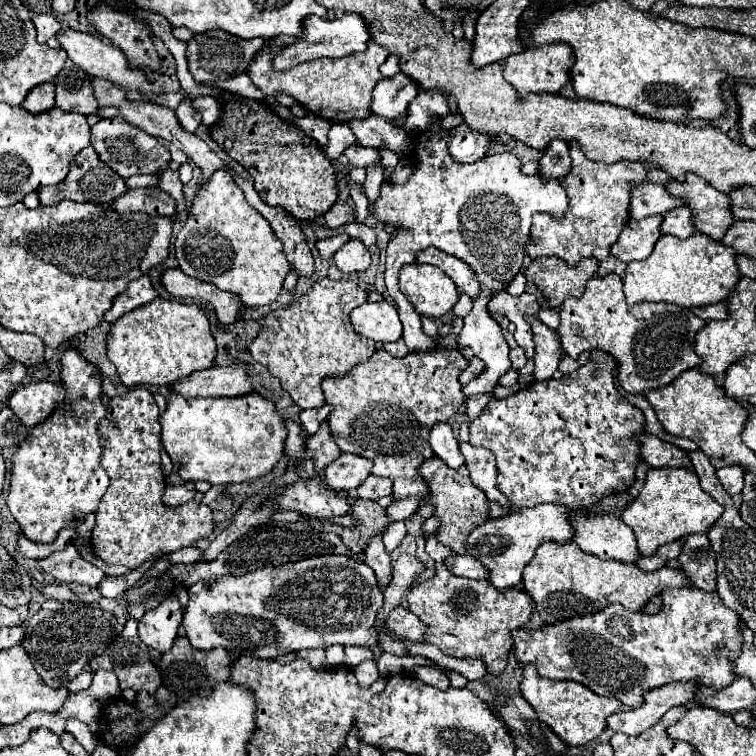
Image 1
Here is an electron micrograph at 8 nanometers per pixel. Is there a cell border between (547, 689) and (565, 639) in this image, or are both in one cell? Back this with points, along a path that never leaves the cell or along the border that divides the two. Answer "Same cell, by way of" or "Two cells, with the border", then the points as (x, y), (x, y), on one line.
Two cells, with the border (523, 669), (527, 665), (534, 665), (540, 676), (555, 681), (573, 680), (587, 686), (592, 692), (603, 697)

